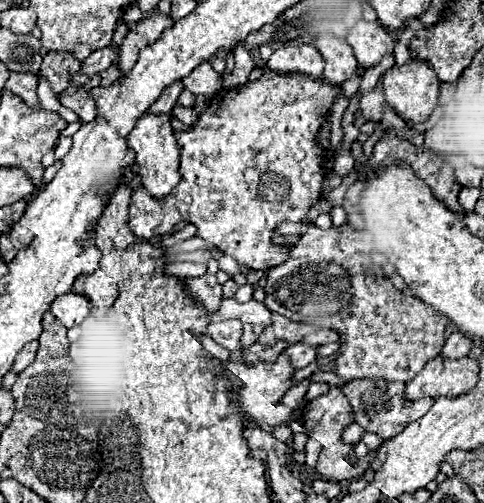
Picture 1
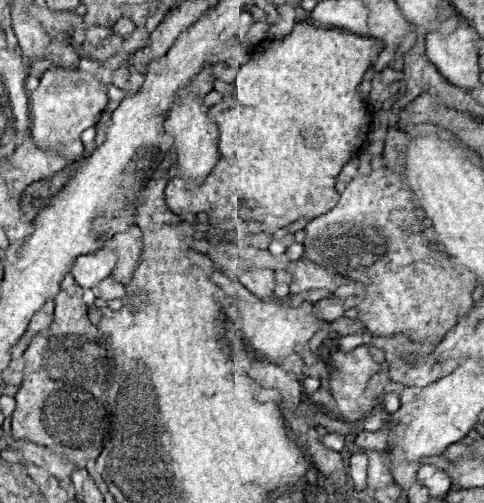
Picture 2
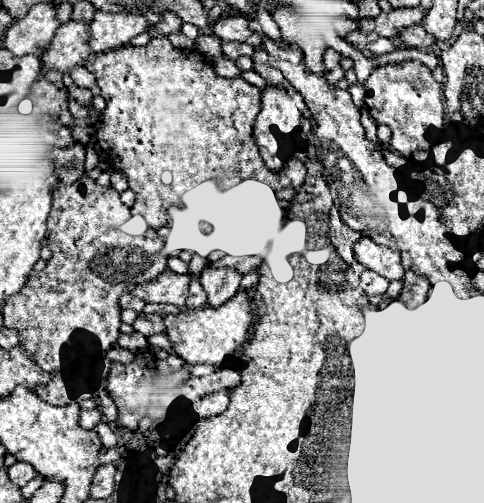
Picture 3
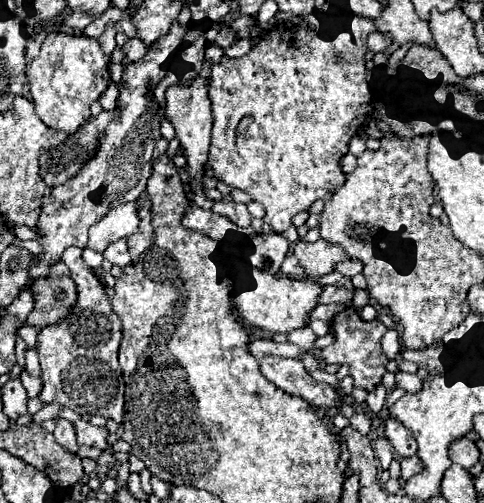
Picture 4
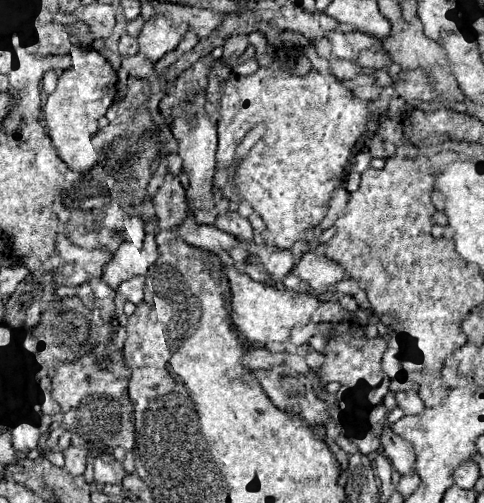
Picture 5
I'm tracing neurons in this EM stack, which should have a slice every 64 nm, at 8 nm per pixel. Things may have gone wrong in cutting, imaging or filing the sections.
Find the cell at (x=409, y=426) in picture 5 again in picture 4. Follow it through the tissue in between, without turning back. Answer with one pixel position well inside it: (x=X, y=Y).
(x=443, y=413)

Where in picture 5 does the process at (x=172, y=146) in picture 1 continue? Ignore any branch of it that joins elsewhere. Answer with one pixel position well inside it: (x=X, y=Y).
(x=197, y=139)

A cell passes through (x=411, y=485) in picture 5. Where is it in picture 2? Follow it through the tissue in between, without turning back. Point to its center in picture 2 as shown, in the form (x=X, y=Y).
(x=387, y=498)

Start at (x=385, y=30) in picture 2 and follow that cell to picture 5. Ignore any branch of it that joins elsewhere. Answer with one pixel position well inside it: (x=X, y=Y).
(x=412, y=50)

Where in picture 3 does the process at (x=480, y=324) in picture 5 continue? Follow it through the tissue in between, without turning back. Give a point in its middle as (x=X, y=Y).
(x=5, y=338)

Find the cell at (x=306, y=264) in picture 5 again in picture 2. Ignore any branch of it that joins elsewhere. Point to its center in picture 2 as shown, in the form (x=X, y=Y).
(x=308, y=275)

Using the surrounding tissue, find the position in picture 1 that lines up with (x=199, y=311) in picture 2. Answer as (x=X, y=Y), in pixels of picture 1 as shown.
(x=182, y=346)

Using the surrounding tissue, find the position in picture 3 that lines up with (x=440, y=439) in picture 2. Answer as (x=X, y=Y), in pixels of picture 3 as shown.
(x=40, y=458)

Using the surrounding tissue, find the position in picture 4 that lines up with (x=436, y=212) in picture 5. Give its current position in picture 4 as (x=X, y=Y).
(x=431, y=192)

